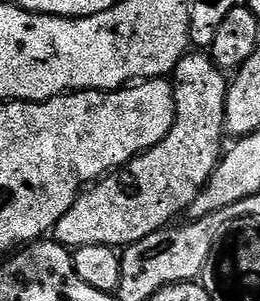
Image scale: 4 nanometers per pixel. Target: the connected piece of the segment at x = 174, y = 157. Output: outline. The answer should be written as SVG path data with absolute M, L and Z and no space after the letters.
M185 55L171 73L175 122L167 138L82 191L51 233L52 239L64 248L76 250L102 244L124 249L147 238L147 234L172 225L178 219L176 216L195 202L199 190L205 188L223 155L221 139L227 136L225 103L229 80L212 55L193 55Z

